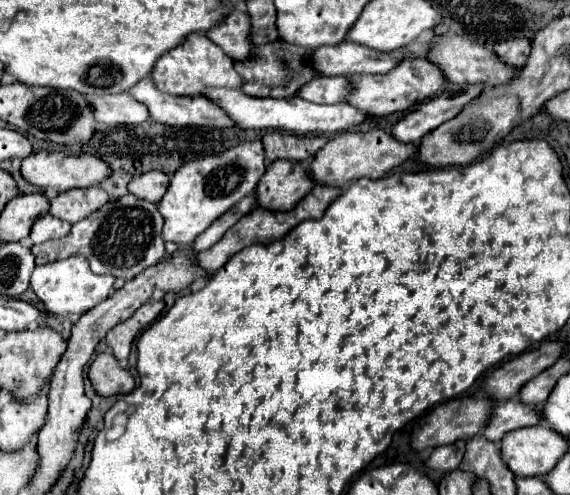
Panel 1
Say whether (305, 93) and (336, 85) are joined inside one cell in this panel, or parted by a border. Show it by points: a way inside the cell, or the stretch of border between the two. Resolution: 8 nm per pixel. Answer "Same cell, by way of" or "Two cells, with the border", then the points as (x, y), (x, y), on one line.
Same cell, by way of (313, 87)

